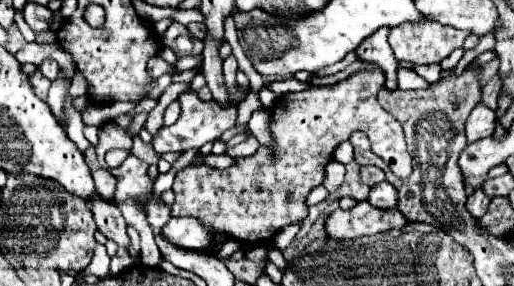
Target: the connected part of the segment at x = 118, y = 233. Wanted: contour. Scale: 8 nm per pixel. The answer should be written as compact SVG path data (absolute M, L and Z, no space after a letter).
M95 198L91 204L91 212L95 216L97 230L107 240L113 240L117 246L129 248L129 236L127 236L125 220L123 220L119 208L115 208L111 202L103 202L103 200Z

